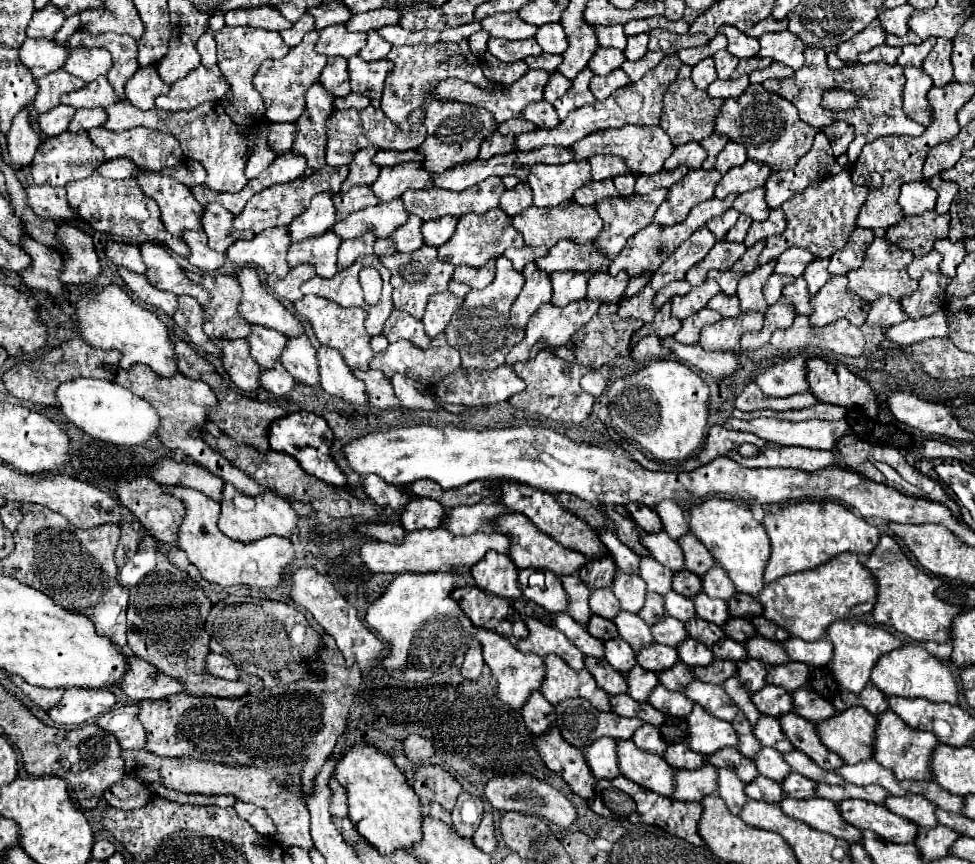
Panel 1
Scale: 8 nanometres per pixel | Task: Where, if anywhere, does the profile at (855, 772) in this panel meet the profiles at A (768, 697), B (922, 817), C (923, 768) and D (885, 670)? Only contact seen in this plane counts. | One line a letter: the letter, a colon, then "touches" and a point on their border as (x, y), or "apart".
A: apart
B: touches (897, 795)
C: touches (886, 768)
D: apart

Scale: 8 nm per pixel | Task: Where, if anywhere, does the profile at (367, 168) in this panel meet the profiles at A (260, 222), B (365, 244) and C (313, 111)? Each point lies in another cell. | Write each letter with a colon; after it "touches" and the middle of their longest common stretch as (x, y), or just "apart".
A: touches (345, 179)
B: apart
C: apart

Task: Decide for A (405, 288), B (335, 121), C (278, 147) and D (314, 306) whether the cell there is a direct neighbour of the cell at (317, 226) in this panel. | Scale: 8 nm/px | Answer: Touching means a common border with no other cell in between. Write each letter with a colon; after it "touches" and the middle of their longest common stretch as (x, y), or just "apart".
A: apart
B: apart
C: apart
D: apart

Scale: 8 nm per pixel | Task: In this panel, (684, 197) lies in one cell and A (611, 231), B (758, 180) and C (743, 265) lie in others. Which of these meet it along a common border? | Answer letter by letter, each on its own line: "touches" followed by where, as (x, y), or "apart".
A: touches (660, 206)
B: touches (715, 186)
C: apart

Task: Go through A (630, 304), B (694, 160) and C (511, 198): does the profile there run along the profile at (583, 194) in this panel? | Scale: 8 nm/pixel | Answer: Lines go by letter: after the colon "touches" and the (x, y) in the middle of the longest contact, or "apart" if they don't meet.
A: apart
B: apart
C: apart

